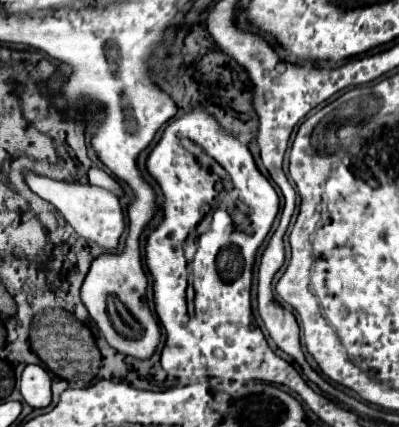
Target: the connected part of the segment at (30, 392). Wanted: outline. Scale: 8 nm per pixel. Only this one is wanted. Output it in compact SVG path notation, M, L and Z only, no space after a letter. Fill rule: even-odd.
M28 364L24 368L22 380L20 380L20 392L32 408L44 408L52 402L50 380L52 380L50 372L44 366Z

